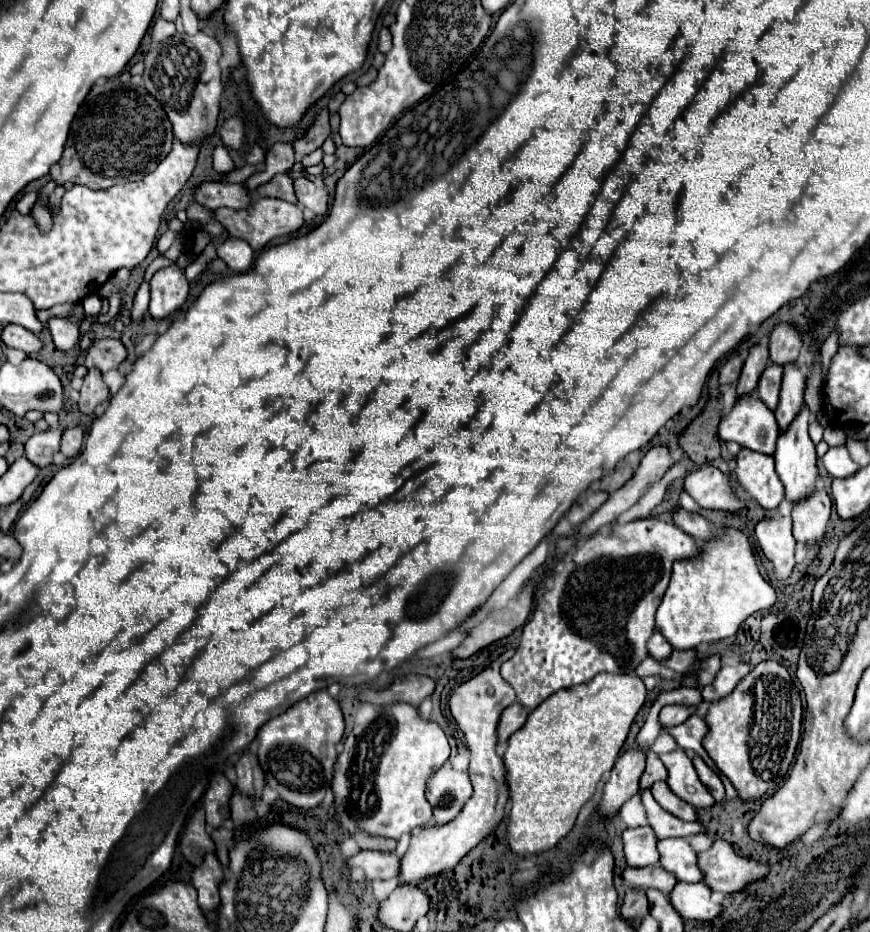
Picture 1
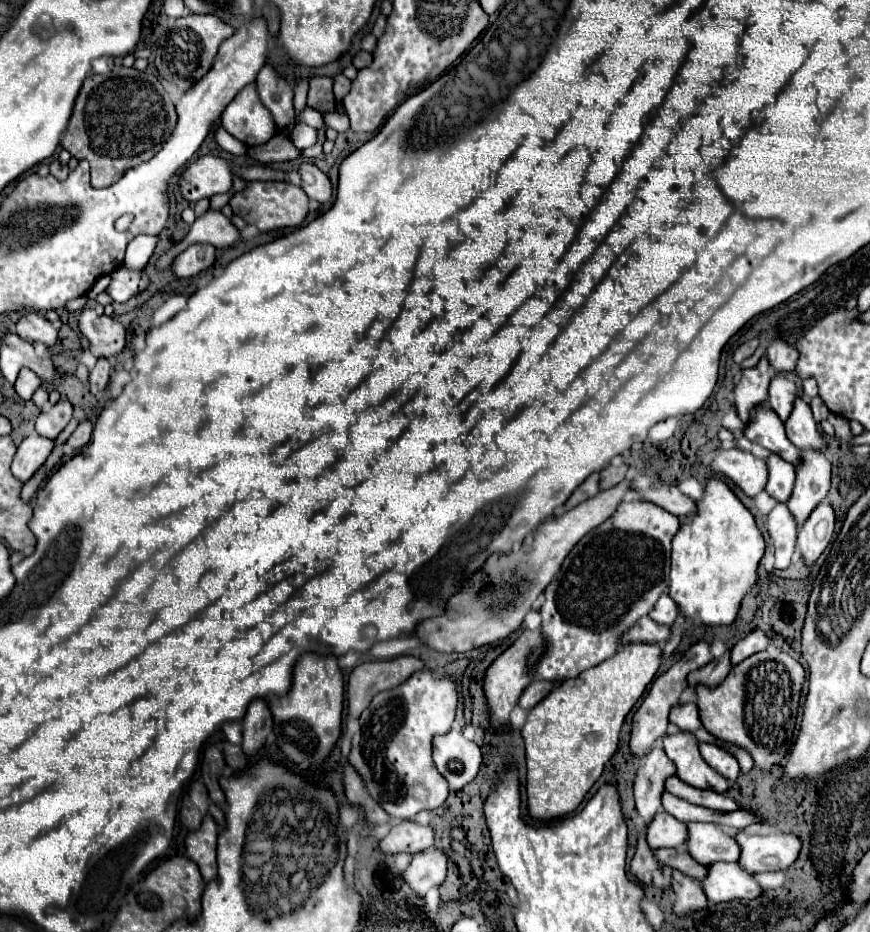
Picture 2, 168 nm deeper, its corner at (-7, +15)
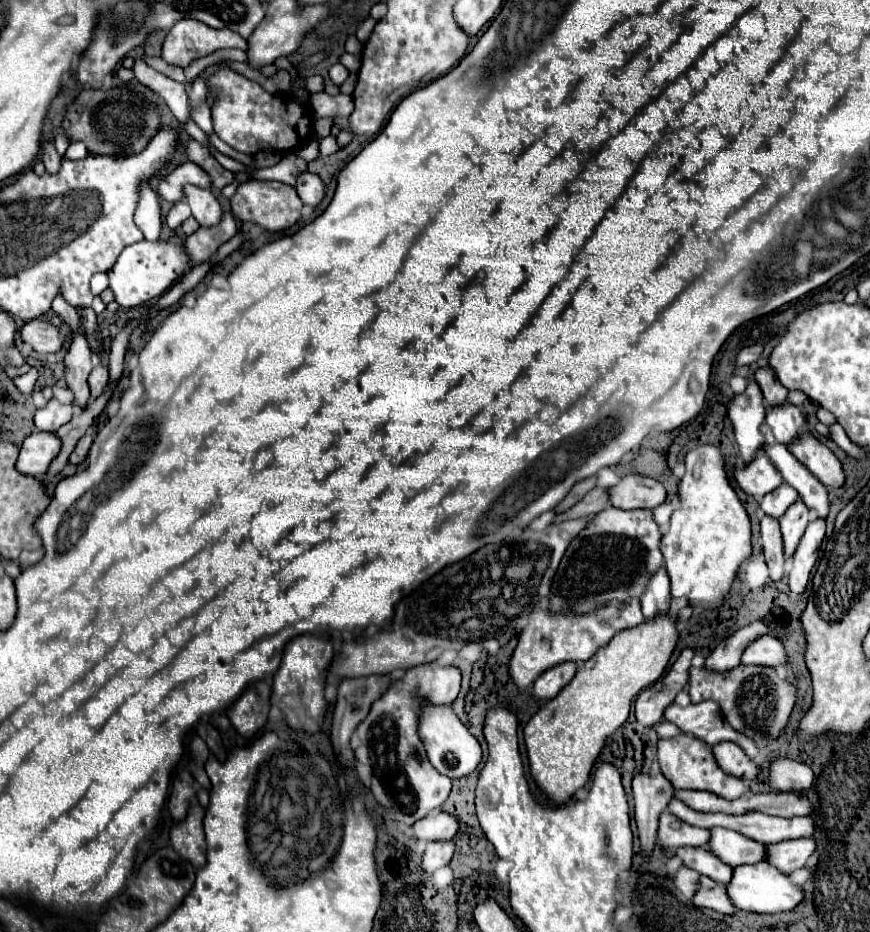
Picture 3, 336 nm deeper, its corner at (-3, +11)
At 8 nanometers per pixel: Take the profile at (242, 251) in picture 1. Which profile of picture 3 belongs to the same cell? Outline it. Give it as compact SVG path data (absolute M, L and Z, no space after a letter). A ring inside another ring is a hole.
M188 185L184 193L186 193L186 203L192 209L192 217L200 223L200 227L218 225L218 221L222 219L222 209L212 189L198 189L194 185Z

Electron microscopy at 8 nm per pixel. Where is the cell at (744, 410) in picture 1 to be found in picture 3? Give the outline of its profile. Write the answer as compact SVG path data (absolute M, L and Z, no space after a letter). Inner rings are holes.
M764 443L762 451L766 453L766 457L770 457L772 465L780 471L782 479L800 493L804 503L814 509L818 517L826 517L830 507L828 489L818 481L818 477L814 477L810 469L806 469L806 465L798 463L782 443Z

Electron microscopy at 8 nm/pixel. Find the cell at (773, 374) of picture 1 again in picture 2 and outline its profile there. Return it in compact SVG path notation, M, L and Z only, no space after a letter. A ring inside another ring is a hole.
M774 375L772 383L770 383L770 395L768 395L770 409L782 421L786 421L786 417L790 417L790 409L794 407L794 401L796 401L794 381L790 381L788 375Z

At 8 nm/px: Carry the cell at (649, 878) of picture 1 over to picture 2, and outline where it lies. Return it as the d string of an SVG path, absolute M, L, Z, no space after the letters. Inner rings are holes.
M680 847L680 851L678 849L656 849L654 853L656 853L660 865L670 865L672 869L678 869L684 875L690 875L698 881L702 881L706 877L708 867L710 867L710 865L702 865L702 863L694 861L684 847Z

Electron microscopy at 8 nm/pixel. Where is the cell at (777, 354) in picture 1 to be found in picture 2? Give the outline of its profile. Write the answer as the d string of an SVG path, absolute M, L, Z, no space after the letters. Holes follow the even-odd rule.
M776 339L776 341L768 347L766 357L768 357L770 367L774 369L776 375L780 375L780 373L794 373L796 359L798 359L798 351L796 351L792 345Z

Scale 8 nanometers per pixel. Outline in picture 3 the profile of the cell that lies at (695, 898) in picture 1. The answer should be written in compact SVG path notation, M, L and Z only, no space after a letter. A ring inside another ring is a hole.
M754 863L754 865L740 865L732 869L732 879L726 885L726 893L730 901L742 909L742 911L752 911L752 913L780 913L780 911L790 911L802 901L802 889L792 885L784 873L778 873L772 865Z

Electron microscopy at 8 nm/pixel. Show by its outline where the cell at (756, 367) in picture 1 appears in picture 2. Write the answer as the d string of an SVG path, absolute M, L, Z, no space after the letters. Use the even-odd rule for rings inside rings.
M762 357L756 367L742 371L742 379L734 387L734 407L742 423L750 421L758 405L766 403L768 385L772 377L774 377L774 371L770 369L770 363L766 357Z

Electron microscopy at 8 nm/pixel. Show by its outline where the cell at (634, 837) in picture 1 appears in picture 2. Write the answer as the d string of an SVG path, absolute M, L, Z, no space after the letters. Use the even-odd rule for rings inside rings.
M660 811L648 825L648 845L654 849L660 847L682 847L686 845L686 823L676 821L676 817L670 817L670 813Z

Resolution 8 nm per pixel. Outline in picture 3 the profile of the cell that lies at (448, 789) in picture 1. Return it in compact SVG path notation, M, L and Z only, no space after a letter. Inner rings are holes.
M430 705L424 707L418 733L426 747L426 755L438 773L442 773L450 779L462 779L478 767L480 757L482 757L480 745L476 741L476 737L470 735L470 731L460 723L460 719L452 711L452 707L430 707Z

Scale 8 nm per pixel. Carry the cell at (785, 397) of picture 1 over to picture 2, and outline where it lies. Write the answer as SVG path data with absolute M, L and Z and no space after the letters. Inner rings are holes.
M796 399L792 415L786 421L786 435L800 451L806 451L806 449L824 451L828 445L824 435L816 427L816 421L812 417L808 403L802 399Z

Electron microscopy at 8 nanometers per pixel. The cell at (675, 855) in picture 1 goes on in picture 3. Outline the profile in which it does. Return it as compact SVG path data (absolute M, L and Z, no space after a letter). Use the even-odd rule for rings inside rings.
M712 827L710 829L710 841L708 841L708 851L714 853L720 861L726 865L744 865L744 863L758 863L764 861L764 849L762 843L740 837L740 833L722 829L722 827Z

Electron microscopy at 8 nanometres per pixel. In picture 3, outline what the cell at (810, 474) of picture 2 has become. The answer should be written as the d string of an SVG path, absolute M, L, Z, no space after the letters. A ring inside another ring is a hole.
M798 497L778 521L780 521L782 537L784 537L784 553L792 555L796 551L796 547L798 547L800 537L804 535L804 529L808 525L808 521L810 521L810 509Z

